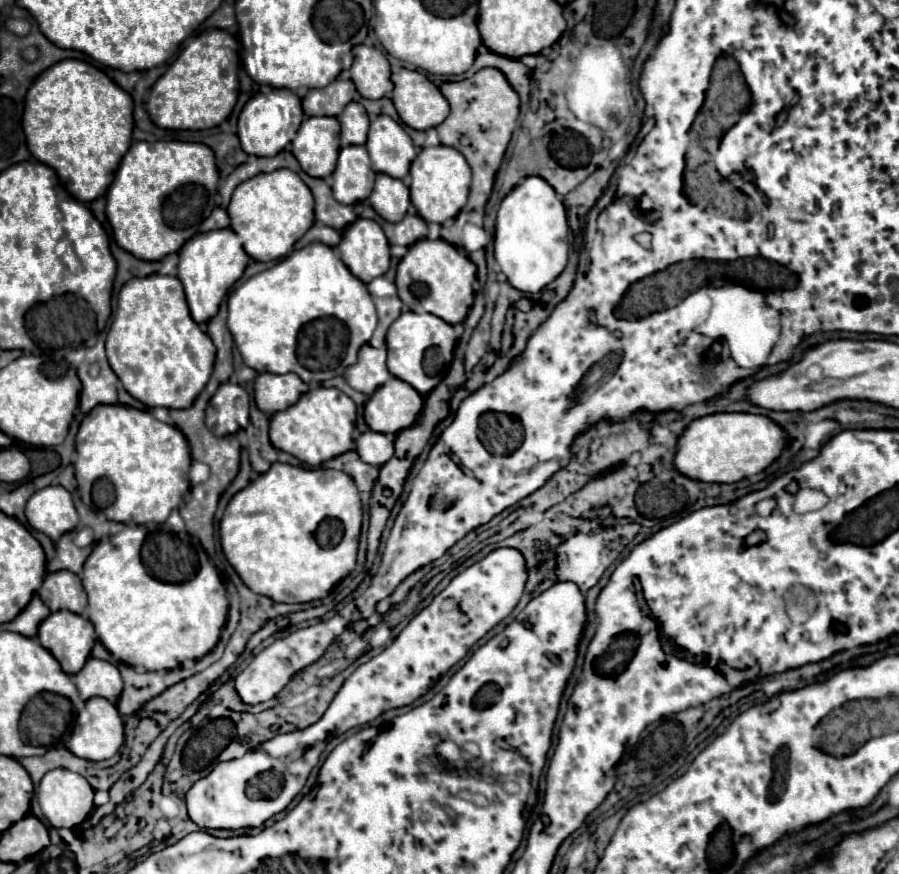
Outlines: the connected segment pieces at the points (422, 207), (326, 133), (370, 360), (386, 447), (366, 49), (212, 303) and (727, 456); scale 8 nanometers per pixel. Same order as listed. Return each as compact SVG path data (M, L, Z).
M427 146L423 148L415 162L411 164L411 202L417 214L425 222L445 222L447 218L455 218L459 210L465 206L471 186L471 168L459 150L451 146Z
M305 118L299 134L291 142L291 152L301 168L315 178L327 178L335 170L339 154L339 120L337 118Z
M365 344L359 350L359 360L355 366L349 366L345 370L345 380L349 382L351 388L363 392L363 394L373 394L379 386L387 382L391 376L387 370L387 350L385 348L373 348Z
M367 430L357 438L357 454L367 464L383 466L393 456L393 442L395 442L393 434Z
M359 44L353 48L353 66L349 68L351 80L357 86L357 92L363 98L383 98L391 94L393 82L391 82L391 70L385 54L373 46Z
M231 228L201 232L183 244L183 248L179 250L177 278L185 288L187 304L195 322L199 324L207 322L217 314L221 300L225 298L229 288L241 278L247 262L249 262L249 256L243 250L239 236Z
M711 414L693 420L679 440L675 468L701 482L733 484L767 470L785 450L787 432L763 414Z

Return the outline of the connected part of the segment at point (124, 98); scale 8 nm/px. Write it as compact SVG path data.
M61 60L27 90L23 132L31 154L51 166L67 192L79 202L103 196L131 144L133 102L103 70L83 60Z

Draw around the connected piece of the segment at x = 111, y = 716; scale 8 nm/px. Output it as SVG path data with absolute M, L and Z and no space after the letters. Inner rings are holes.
M105 698L87 700L85 708L77 716L77 724L67 742L67 748L83 760L99 762L99 760L111 758L121 748L121 744L123 744L123 718L121 718L119 710Z

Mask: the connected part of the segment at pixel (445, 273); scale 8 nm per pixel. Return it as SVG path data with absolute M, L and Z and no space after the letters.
M421 238L419 242L415 242L415 246L409 246L409 252L401 258L395 276L399 296L411 294L416 301L417 309L421 308L422 312L435 314L443 318L447 324L459 324L465 320L474 301L473 282L475 264L443 238Z

